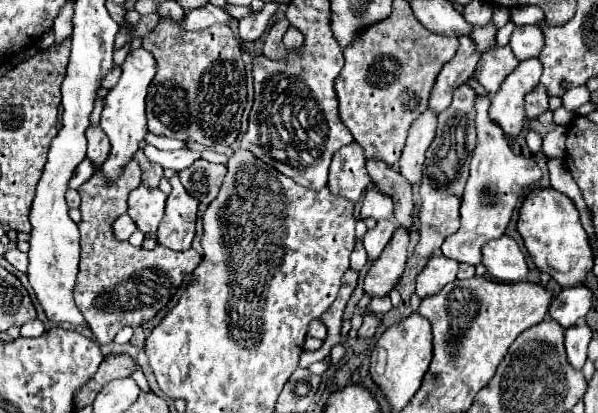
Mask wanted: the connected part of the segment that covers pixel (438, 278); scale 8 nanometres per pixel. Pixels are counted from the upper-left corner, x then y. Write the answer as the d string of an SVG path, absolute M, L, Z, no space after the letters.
M436 255L428 261L422 273L416 279L416 293L424 299L426 295L438 293L446 283L456 279L460 263L454 259L446 259L444 255Z

